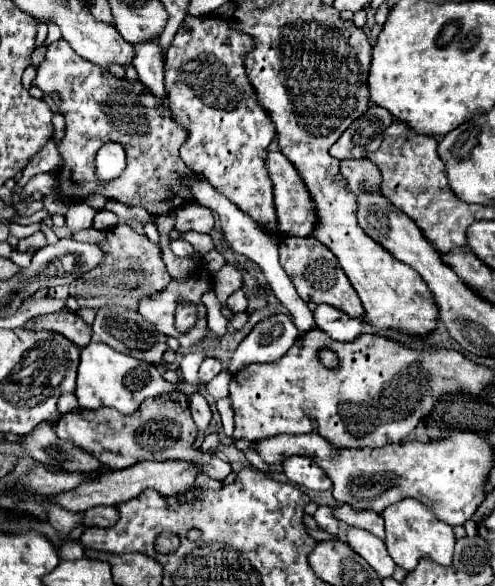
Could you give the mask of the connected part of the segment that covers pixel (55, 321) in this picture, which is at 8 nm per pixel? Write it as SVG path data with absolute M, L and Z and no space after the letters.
M56 312L56 314L46 314L30 320L26 328L44 328L44 330L54 330L64 334L66 338L74 340L80 348L84 348L92 340L92 330L88 324L78 314L72 312Z

